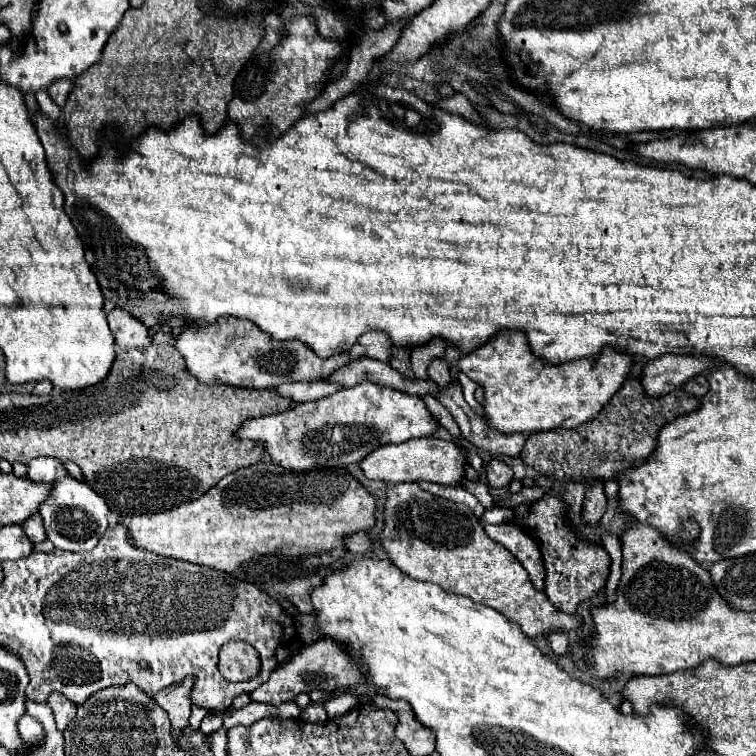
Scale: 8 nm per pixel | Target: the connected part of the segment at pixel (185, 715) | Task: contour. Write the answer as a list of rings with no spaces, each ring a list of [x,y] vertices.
[[[185,676],[183,682],[171,684],[169,688],[157,692],[157,696],[155,696],[157,704],[169,714],[175,738],[181,736],[181,732],[187,726],[187,720],[191,716],[191,702],[189,702],[191,688],[193,688],[193,680],[189,680],[189,676]]]

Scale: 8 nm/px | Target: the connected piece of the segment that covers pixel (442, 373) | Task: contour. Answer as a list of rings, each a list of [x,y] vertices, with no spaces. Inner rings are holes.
[[[433,358],[431,364],[427,366],[427,376],[429,376],[437,386],[441,386],[441,388],[443,388],[445,384],[449,384],[451,374],[449,374],[447,362],[445,362],[443,358]]]

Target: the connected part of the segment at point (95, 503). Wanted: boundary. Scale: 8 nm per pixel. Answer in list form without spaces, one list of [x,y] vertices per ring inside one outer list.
[[[37,458],[37,460],[31,460],[31,464],[27,466],[27,476],[33,482],[53,482],[53,492],[41,506],[41,516],[43,516],[49,540],[55,546],[49,540],[45,540],[41,544],[35,544],[35,550],[37,552],[53,552],[53,548],[71,550],[71,552],[93,550],[93,546],[97,546],[99,536],[107,530],[109,508],[99,494],[95,494],[87,484],[81,484],[81,482],[85,483],[81,469],[72,462],[61,464],[57,458]]]

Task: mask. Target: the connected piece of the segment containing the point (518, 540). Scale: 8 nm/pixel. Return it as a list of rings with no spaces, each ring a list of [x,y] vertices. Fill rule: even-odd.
[[[505,522],[499,526],[485,524],[485,532],[491,540],[505,546],[521,562],[521,566],[529,572],[531,582],[543,590],[545,566],[543,566],[541,550],[539,550],[539,544],[535,538],[515,522]]]

